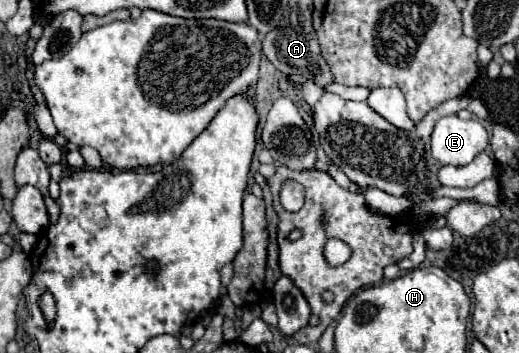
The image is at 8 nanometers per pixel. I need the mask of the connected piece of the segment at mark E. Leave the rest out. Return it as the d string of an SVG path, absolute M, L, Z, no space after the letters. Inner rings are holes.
M443 116L431 134L431 154L441 164L465 166L489 144L487 130L477 120Z

